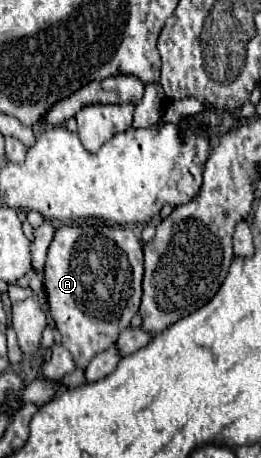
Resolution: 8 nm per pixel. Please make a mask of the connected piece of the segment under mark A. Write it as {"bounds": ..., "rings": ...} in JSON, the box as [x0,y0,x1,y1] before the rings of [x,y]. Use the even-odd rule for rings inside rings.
{"bounds":[43,224,143,368],"rings":[[[87,224],[87,226],[59,226],[55,230],[55,236],[51,240],[49,252],[47,252],[47,262],[45,262],[45,276],[43,276],[43,284],[47,290],[47,302],[49,302],[49,312],[57,324],[57,330],[63,336],[63,346],[75,356],[75,362],[79,364],[79,368],[85,368],[91,358],[103,350],[107,350],[119,336],[121,330],[125,330],[129,326],[129,320],[137,314],[139,310],[139,302],[141,302],[141,280],[143,280],[143,244],[141,240],[135,236],[133,230],[129,228],[113,228],[113,226],[101,226],[101,224]]]}

